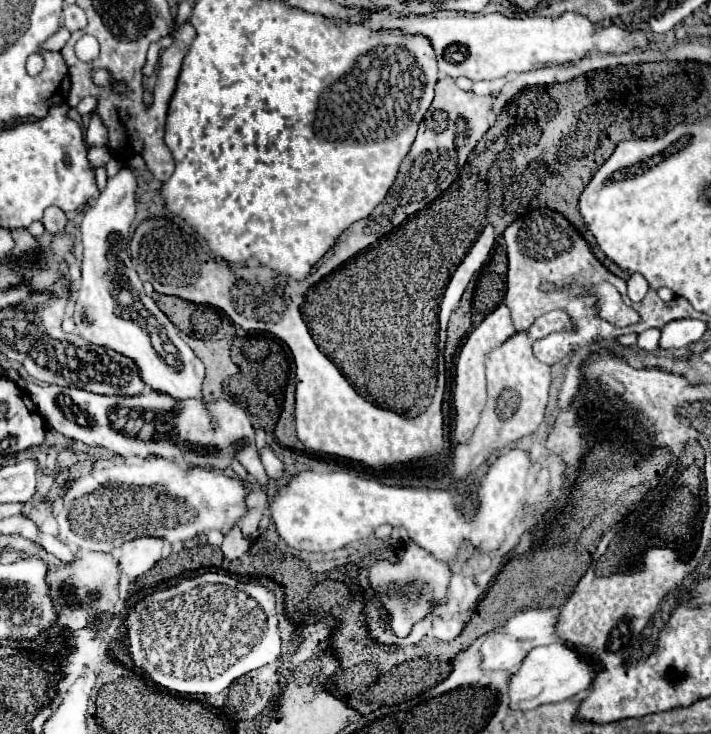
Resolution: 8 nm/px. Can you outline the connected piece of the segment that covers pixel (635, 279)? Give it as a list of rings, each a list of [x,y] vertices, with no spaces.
[[[632,274],[630,276],[630,280],[628,280],[628,296],[630,296],[632,302],[640,302],[646,296],[648,288],[650,286],[648,286],[648,282],[646,282],[646,278],[642,274]]]

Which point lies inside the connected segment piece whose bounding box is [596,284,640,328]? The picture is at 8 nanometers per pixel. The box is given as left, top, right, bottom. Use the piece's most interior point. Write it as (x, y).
(612, 308)

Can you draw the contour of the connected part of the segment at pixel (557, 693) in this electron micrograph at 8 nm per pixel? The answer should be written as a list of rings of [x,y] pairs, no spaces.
[[[554,642],[548,646],[536,646],[532,648],[526,658],[522,660],[518,672],[514,672],[508,680],[508,696],[510,696],[510,708],[512,710],[532,710],[542,704],[550,702],[564,702],[580,692],[586,692],[596,672],[602,668],[602,664],[588,664],[582,660],[574,648]]]

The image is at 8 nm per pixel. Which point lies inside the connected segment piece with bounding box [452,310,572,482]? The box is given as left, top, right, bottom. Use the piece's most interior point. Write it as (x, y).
(518, 382)

